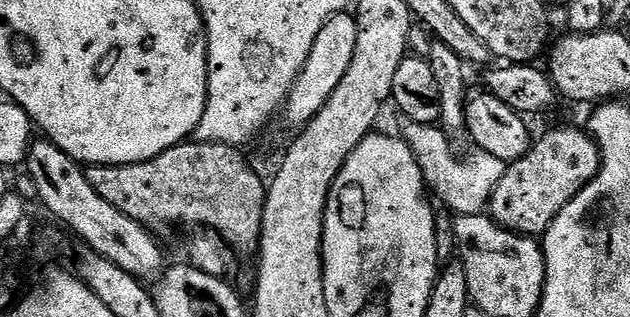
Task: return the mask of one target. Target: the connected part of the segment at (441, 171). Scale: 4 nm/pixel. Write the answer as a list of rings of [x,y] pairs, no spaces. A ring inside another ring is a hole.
[[[393,98],[386,99],[382,103],[380,112],[380,120],[376,124],[376,131],[382,136],[392,136],[398,134],[400,139],[406,141],[407,145],[413,150],[414,158],[422,170],[424,185],[435,195],[439,196],[439,201],[444,207],[451,209],[453,213],[461,216],[477,216],[482,215],[489,205],[489,201],[495,186],[499,184],[499,180],[504,176],[508,163],[503,159],[485,152],[483,149],[472,147],[471,152],[467,153],[461,160],[455,156],[451,146],[452,139],[438,125],[418,124],[408,118],[401,110],[401,106],[397,105],[397,100]]]

